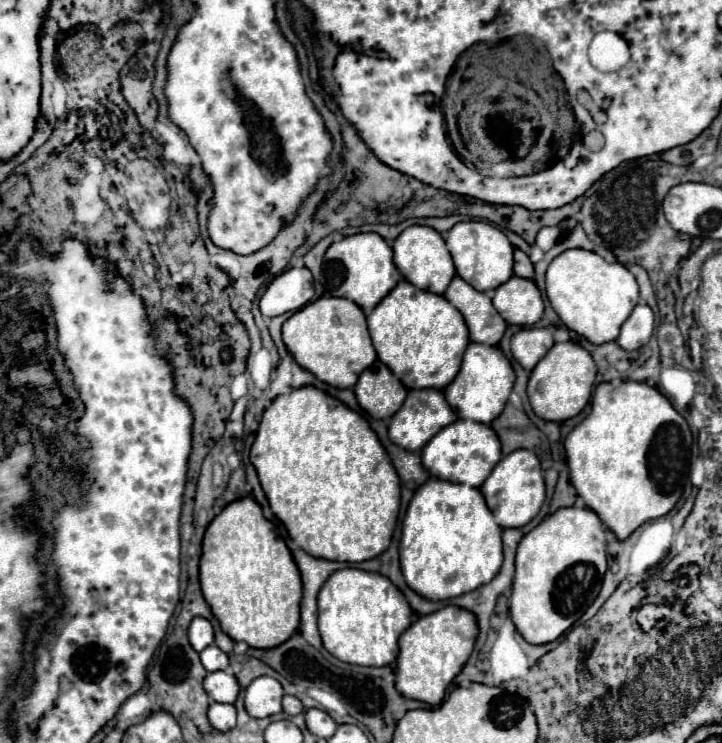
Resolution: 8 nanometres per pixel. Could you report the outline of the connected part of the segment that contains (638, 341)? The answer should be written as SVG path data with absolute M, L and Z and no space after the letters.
M639 303L623 323L617 343L627 351L635 351L649 341L653 327L655 327L655 315L651 307L647 303Z

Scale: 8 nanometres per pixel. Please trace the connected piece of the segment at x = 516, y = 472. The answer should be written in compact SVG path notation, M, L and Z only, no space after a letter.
M517 449L503 457L491 475L485 479L481 485L481 493L493 511L497 523L507 529L507 527L523 527L527 525L541 509L545 501L545 481L543 481L543 469L537 459L537 455L529 449Z

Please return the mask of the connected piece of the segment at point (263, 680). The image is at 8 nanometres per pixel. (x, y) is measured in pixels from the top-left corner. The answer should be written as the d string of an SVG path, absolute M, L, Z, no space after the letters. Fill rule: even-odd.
M257 677L245 689L245 709L251 717L271 717L281 713L281 699L285 691L281 683L273 677Z

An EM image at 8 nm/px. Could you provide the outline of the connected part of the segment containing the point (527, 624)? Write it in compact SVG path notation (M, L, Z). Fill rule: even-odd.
M561 507L529 531L515 557L509 613L525 641L539 645L563 635L595 601L607 569L605 527L589 507Z

